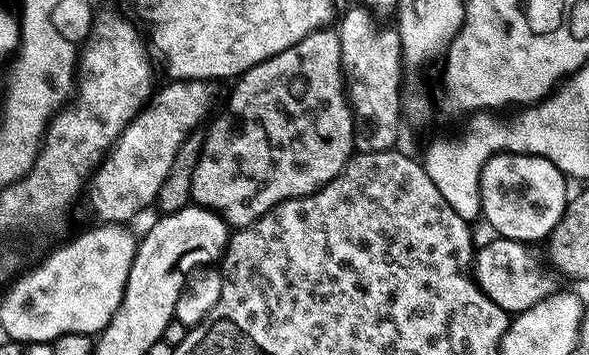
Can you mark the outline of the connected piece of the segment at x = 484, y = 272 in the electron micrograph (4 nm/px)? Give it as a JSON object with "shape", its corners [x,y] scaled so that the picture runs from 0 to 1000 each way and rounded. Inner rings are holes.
{"shape":[[[835,668],[830,685],[806,699],[800,772],[815,806],[815,823],[864,887],[883,885],[939,828],[937,786],[903,721],[903,704],[902,693],[847,668]]]}

